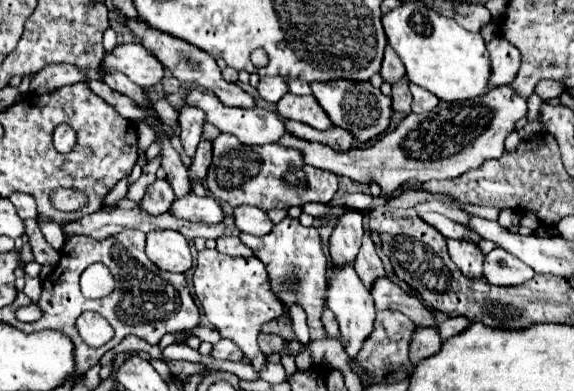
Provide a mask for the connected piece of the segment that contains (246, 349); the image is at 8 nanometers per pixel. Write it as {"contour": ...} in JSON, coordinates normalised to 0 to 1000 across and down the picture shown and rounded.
{"contour":[[[362,634],[345,645],[341,670],[338,747],[355,788],[359,813],[387,864],[404,870],[429,905],[446,946],[456,946],[463,910],[453,905],[453,890],[446,885],[453,834],[488,813],[498,798],[498,783],[470,737],[463,680],[449,660],[404,660]]]}

